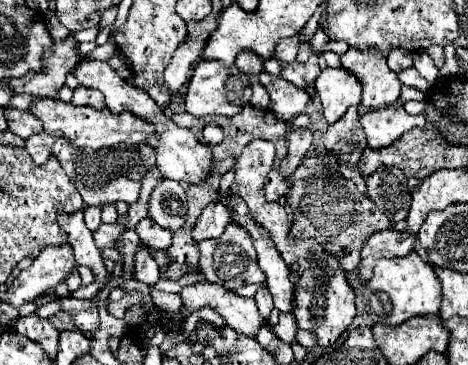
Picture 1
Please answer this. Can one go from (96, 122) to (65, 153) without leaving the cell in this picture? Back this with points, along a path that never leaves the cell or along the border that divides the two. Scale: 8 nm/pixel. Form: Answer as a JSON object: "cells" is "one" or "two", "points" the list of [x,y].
{"cells":"two","points":[[59,135],[77,148],[90,148],[93,150],[147,143]]}

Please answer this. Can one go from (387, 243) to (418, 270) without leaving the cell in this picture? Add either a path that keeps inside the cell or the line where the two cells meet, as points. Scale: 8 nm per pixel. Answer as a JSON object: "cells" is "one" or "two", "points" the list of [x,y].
{"cells":"two","points":[[367,281],[369,281],[373,277],[374,267],[377,263],[377,260],[410,256],[413,252],[416,252]]}

